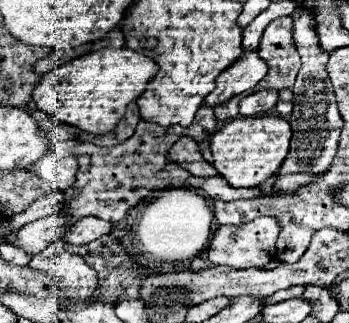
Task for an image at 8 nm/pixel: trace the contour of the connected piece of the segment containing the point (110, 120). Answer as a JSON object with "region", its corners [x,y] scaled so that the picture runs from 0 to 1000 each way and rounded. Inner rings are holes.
{"region":[[[304,146],[206,183],[120,232],[92,300],[115,344],[149,356],[172,381],[223,393],[264,418],[304,418],[344,381],[361,350],[361,325],[372,325],[413,288],[418,257],[447,226],[453,201],[436,176],[367,146]]]}

